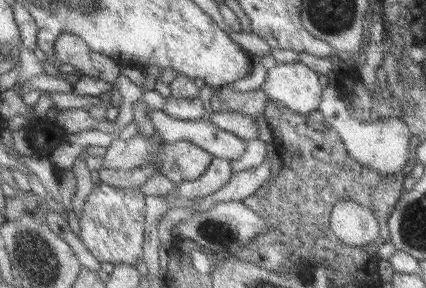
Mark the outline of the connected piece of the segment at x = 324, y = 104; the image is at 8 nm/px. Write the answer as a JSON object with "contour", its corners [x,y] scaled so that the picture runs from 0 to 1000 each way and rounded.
{"contour":[[[775,295],[756,306],[756,337],[744,368],[744,392],[754,403],[761,434],[782,451],[800,486],[812,535],[843,566],[897,611],[939,611],[939,590],[958,552],[962,510],[962,462],[955,438],[934,413],[906,406],[866,427],[847,427],[829,413],[798,340],[793,309]]]}

